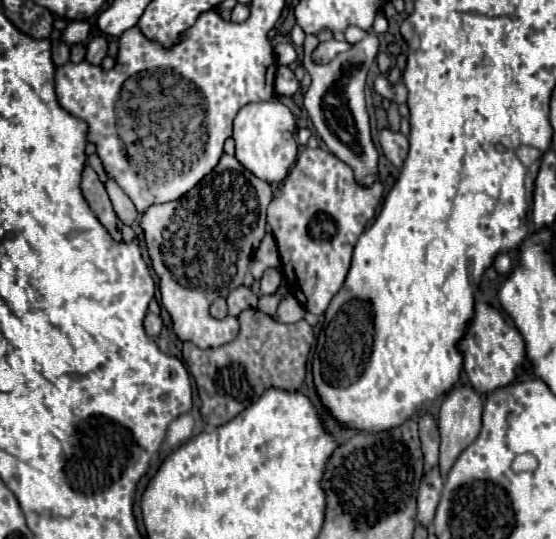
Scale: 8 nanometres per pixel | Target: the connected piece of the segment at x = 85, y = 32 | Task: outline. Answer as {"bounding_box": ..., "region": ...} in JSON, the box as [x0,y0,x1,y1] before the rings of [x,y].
{"bounding_box":[63,22,89,44],"region":[[[71,22],[67,26],[67,30],[63,32],[63,40],[67,44],[75,44],[75,42],[83,42],[89,36],[89,24],[87,22]]]}

